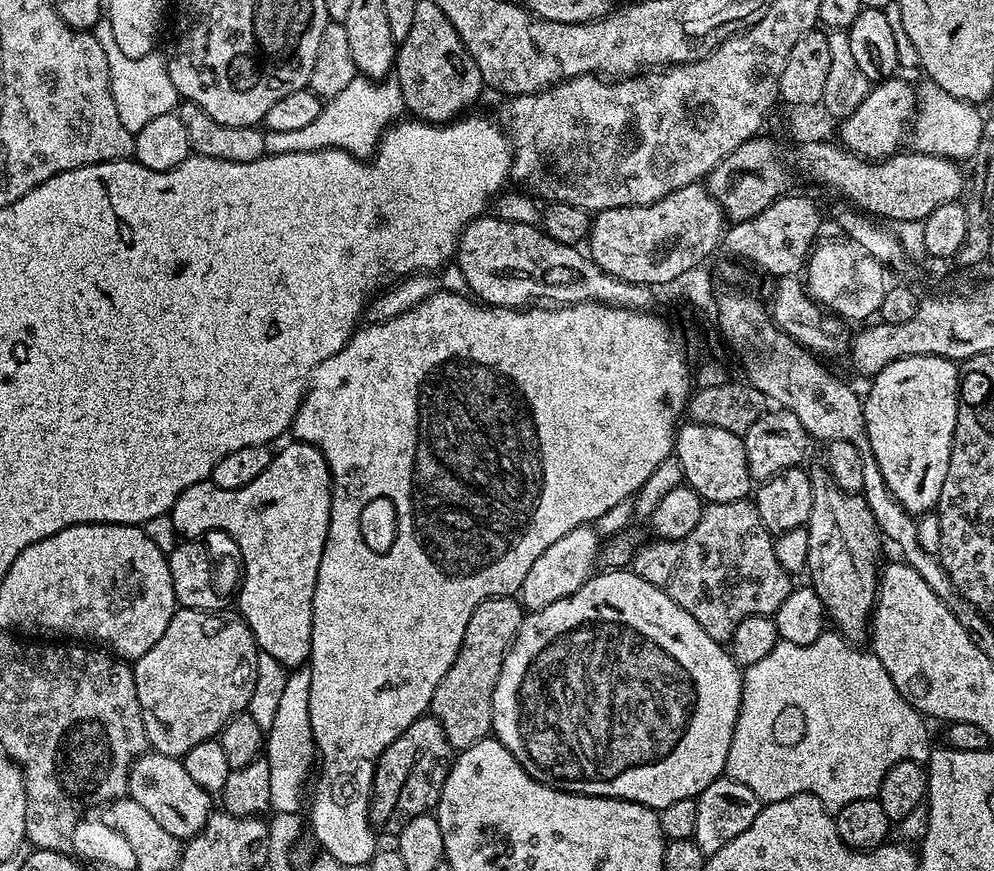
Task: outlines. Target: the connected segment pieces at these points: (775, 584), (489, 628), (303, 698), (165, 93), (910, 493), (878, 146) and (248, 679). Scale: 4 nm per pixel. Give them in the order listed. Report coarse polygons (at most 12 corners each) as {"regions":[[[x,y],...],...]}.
{"regions":[[[751,499],[708,504],[630,568],[710,638],[793,590]],[[525,609],[470,614],[431,716],[453,750],[492,732],[494,690]],[[311,667],[287,673],[266,731],[270,809],[301,811],[318,760]],[[106,18],[94,35],[122,126],[135,134],[177,111],[159,51],[126,58]],[[890,362],[863,397],[864,429],[907,512],[939,505],[958,368]],[[873,83],[839,143],[879,162],[901,151],[917,89]],[[177,607],[135,660],[151,751],[182,758],[247,709],[239,615]]]}

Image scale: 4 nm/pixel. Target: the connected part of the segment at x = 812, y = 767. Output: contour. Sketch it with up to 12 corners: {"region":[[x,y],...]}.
{"region":[[825,630],[743,669],[724,767],[835,814],[927,761],[875,652]]}

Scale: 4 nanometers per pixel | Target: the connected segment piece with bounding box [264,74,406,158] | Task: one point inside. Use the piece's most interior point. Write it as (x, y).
(353, 120)

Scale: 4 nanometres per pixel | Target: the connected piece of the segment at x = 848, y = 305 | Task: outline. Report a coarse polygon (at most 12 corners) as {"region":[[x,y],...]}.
{"region":[[847,238],[813,249],[811,298],[850,322],[879,313],[884,266]]}

